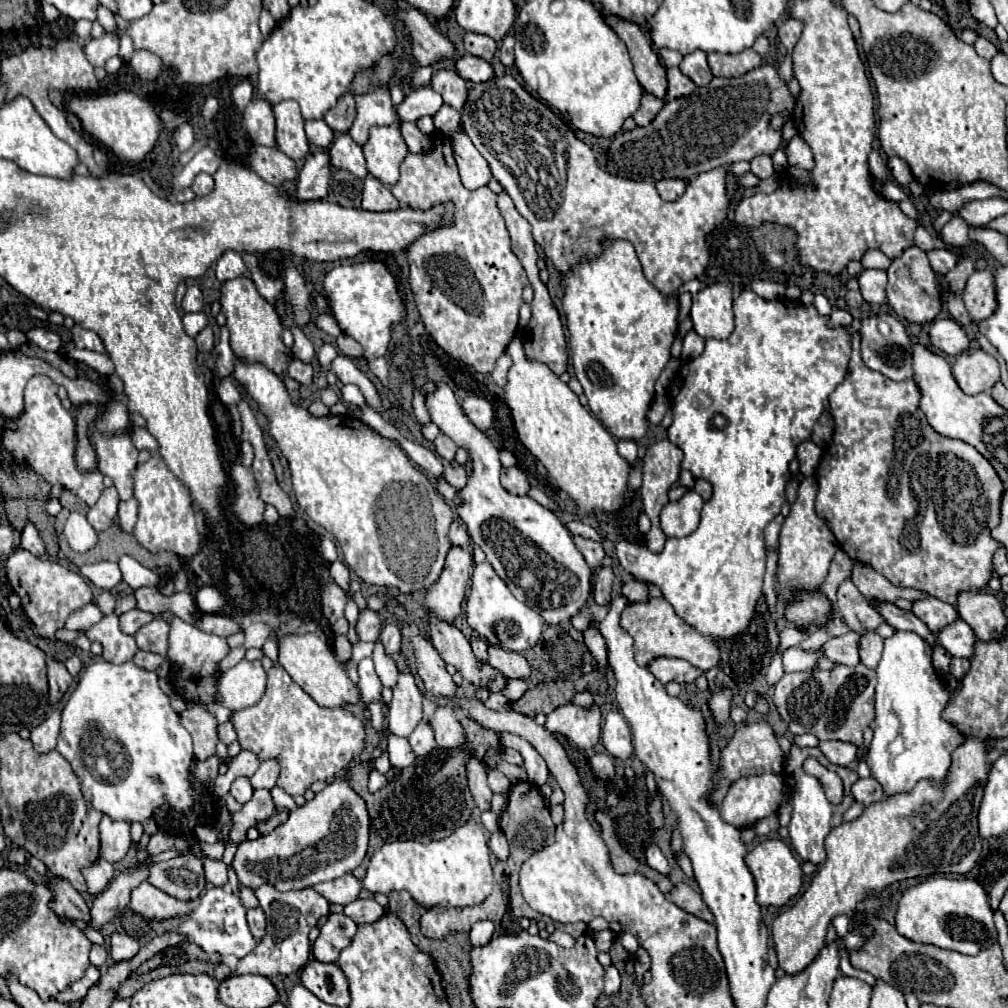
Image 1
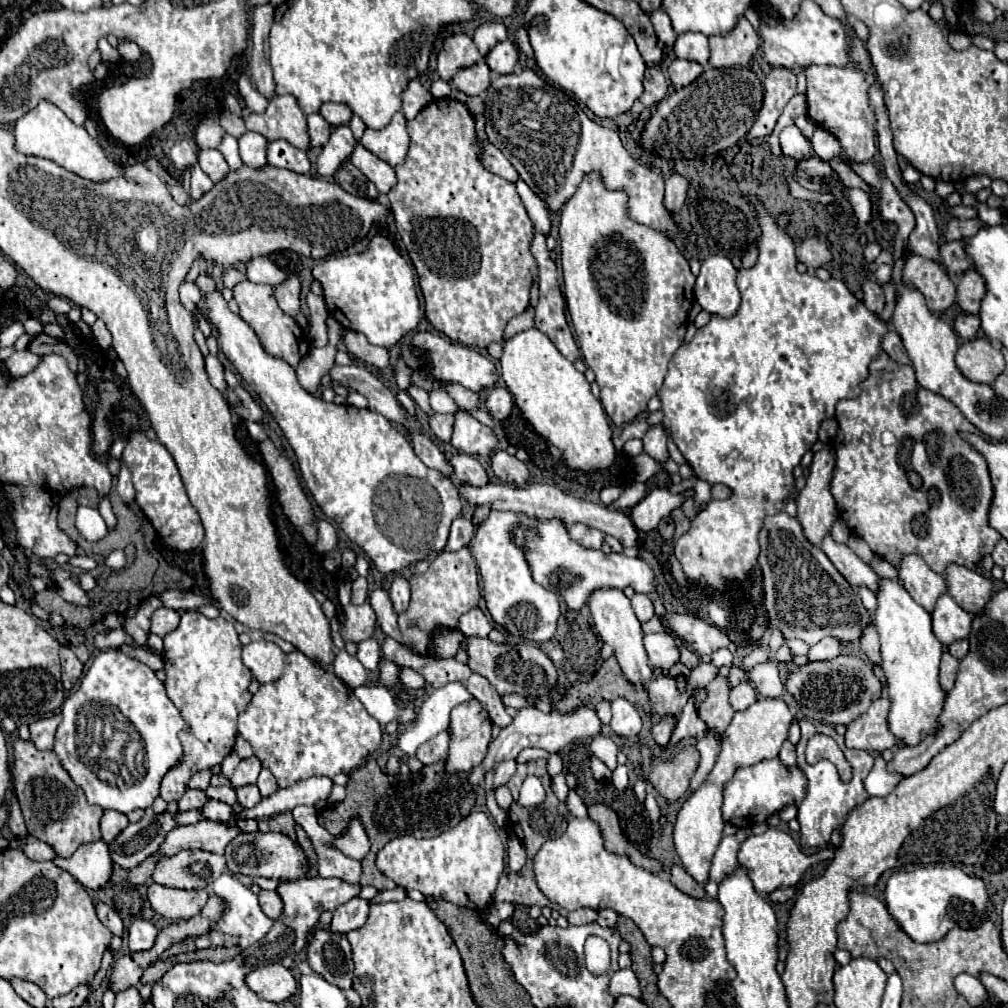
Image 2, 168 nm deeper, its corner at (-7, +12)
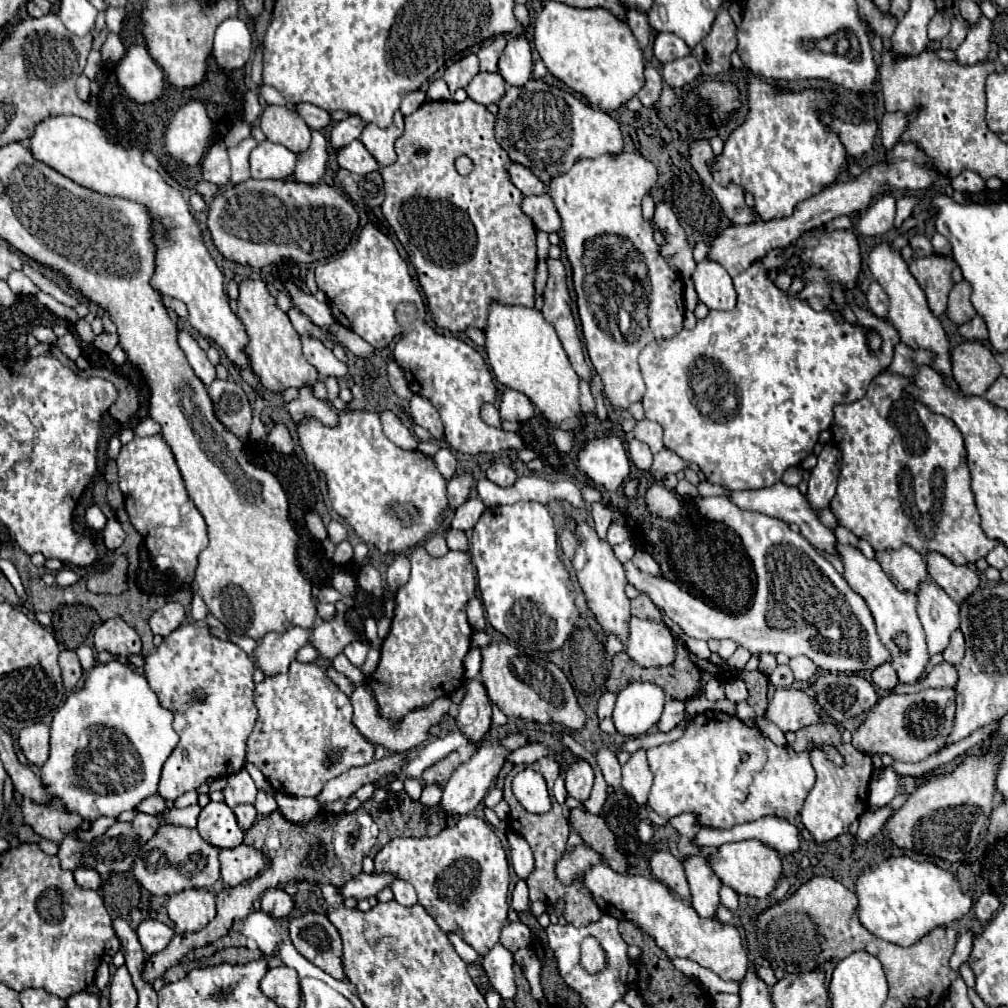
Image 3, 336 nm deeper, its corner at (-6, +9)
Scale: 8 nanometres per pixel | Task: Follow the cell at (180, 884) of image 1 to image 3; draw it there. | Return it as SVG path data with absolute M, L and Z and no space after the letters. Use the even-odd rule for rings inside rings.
M162 825L152 839L148 839L132 865L132 873L136 875L136 879L140 881L140 885L150 891L152 895L174 895L180 893L184 889L210 889L218 879L220 879L220 861L218 861L218 853L220 849L212 847L210 843L206 843L200 833L196 829L190 827L182 827L182 825Z

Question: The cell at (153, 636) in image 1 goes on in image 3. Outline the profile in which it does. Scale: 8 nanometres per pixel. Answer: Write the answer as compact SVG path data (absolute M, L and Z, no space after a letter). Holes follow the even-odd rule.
M166 603L162 609L158 609L150 617L150 629L154 635L170 635L174 629L178 629L184 621L184 605L180 603Z

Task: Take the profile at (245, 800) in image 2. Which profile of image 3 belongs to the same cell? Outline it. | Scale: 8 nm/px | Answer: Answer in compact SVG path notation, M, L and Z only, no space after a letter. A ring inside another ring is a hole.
M252 805L234 807L234 815L236 815L236 821L242 831L248 831L252 827L252 823L256 821L256 809Z

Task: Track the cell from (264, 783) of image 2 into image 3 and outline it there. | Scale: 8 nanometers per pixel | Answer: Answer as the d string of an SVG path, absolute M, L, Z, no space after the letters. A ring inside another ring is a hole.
M258 791L258 799L256 799L256 811L258 811L260 815L270 815L270 813L274 813L276 809L278 809L276 799L274 799L270 793L266 793L266 791Z

